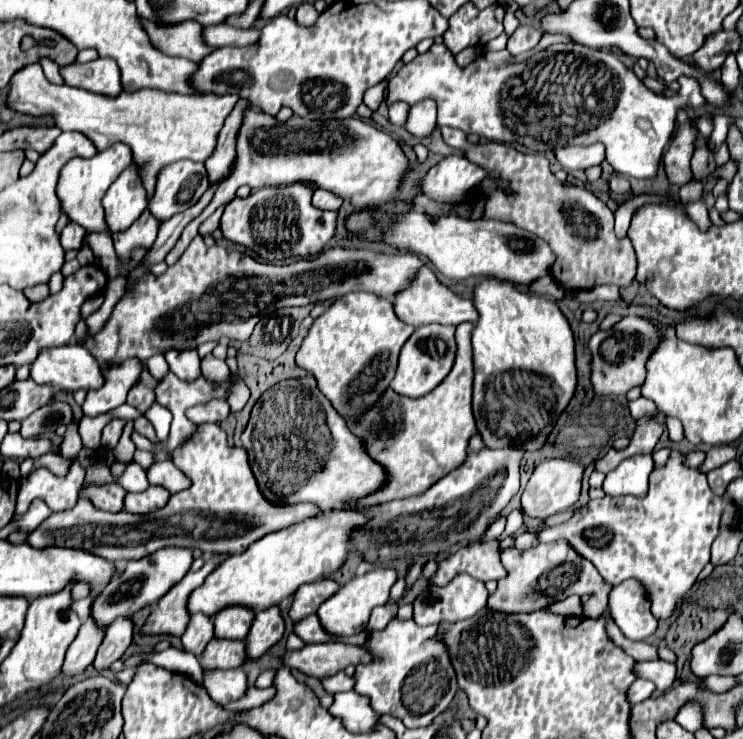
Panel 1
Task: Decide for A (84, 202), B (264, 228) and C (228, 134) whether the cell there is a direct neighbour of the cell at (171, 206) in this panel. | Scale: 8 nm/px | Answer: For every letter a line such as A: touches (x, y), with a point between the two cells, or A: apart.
A: apart
B: apart
C: touches (207, 172)

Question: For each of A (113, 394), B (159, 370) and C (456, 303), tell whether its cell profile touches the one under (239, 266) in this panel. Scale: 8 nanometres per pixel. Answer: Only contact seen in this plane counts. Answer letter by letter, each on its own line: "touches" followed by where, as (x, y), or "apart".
A: touches (123, 359)
B: touches (154, 354)
C: touches (409, 283)

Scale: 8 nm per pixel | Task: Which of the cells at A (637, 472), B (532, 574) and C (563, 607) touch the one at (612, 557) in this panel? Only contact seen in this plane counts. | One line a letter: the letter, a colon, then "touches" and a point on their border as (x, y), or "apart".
A: touches (633, 495)
B: touches (582, 555)
C: apart

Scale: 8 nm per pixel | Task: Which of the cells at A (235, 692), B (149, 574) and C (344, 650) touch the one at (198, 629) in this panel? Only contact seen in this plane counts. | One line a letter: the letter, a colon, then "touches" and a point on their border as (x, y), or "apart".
A: apart
B: apart
C: apart

